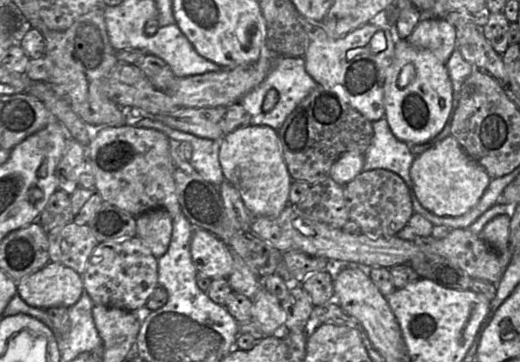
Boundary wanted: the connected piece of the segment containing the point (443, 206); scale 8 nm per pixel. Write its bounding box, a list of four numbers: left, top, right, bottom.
[410,135,490,217]

